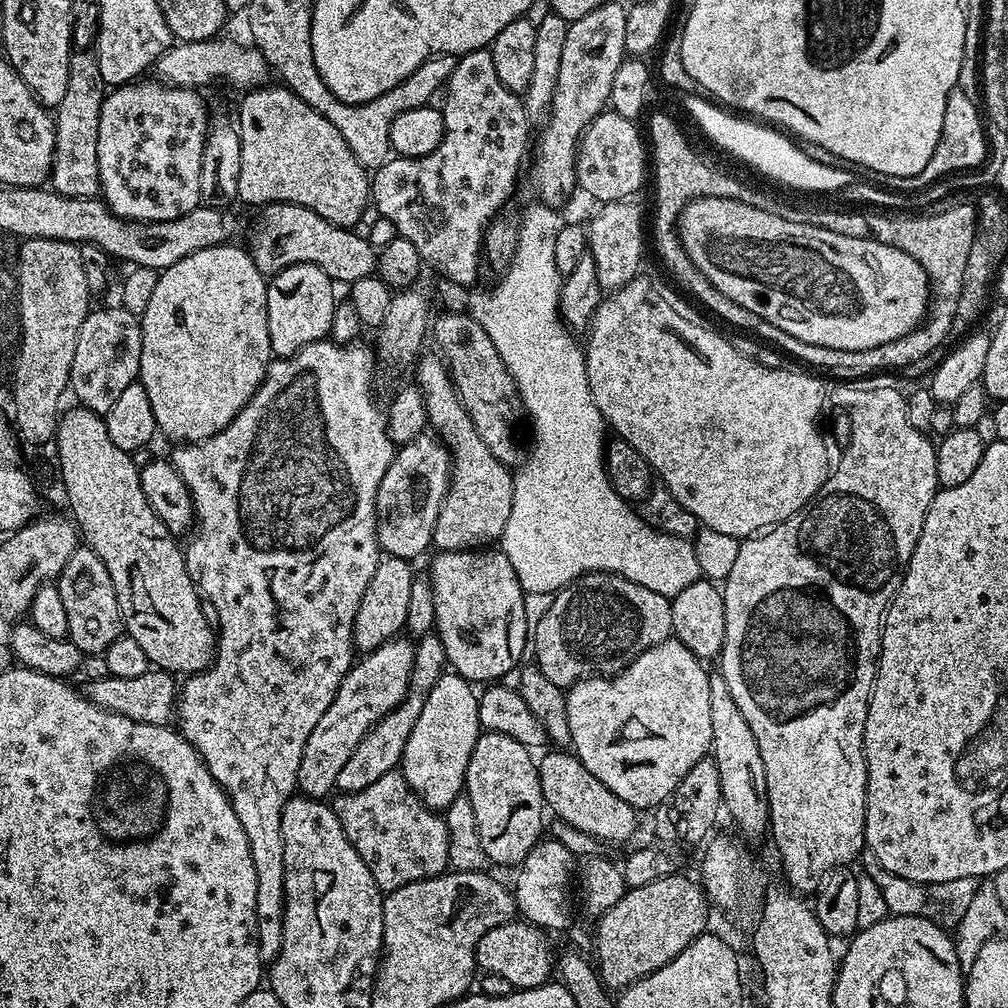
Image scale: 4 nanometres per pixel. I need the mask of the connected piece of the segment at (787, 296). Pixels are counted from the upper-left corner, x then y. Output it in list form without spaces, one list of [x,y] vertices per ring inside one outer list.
[[[717,196],[691,200],[679,214],[678,231],[690,262],[730,302],[738,302],[742,310],[758,314],[758,318],[807,344],[835,350],[870,350],[910,334],[928,313],[926,270],[910,254],[868,236],[834,234],[834,230],[794,222],[776,210],[758,210],[758,206]]]

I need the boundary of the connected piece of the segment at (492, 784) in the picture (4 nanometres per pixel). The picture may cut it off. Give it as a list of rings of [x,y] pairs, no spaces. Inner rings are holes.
[[[481,731],[480,737],[476,740],[476,745],[472,751],[472,757],[468,763],[468,769],[464,775],[464,787],[463,791],[466,793],[468,798],[468,804],[474,810],[474,822],[478,822],[478,838],[482,838],[482,850],[486,850],[489,861],[493,865],[501,864],[504,868],[515,869],[521,865],[526,859],[527,855],[530,854],[532,849],[535,848],[536,844],[542,840],[542,834],[540,831],[545,831],[546,820],[544,824],[544,812],[546,816],[546,805],[544,802],[544,795],[542,794],[542,786],[540,785],[540,770],[537,761],[532,760],[533,753],[526,746],[522,746],[522,742],[514,742],[514,738],[510,738],[506,734],[498,734],[497,732],[485,732]]]

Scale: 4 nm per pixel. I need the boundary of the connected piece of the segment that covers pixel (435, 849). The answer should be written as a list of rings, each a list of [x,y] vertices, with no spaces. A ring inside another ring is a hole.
[[[403,772],[382,774],[366,790],[345,792],[334,800],[336,817],[342,822],[346,838],[358,850],[362,862],[374,874],[380,891],[387,894],[407,883],[439,876],[449,867],[448,827],[439,811],[430,809],[416,797]]]

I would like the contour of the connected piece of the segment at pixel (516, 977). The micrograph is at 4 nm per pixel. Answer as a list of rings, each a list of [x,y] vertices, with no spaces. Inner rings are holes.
[[[515,918],[507,924],[494,926],[476,947],[476,967],[484,974],[498,974],[512,984],[513,989],[537,988],[549,983],[554,972],[554,951],[548,941],[549,933],[523,919]]]

